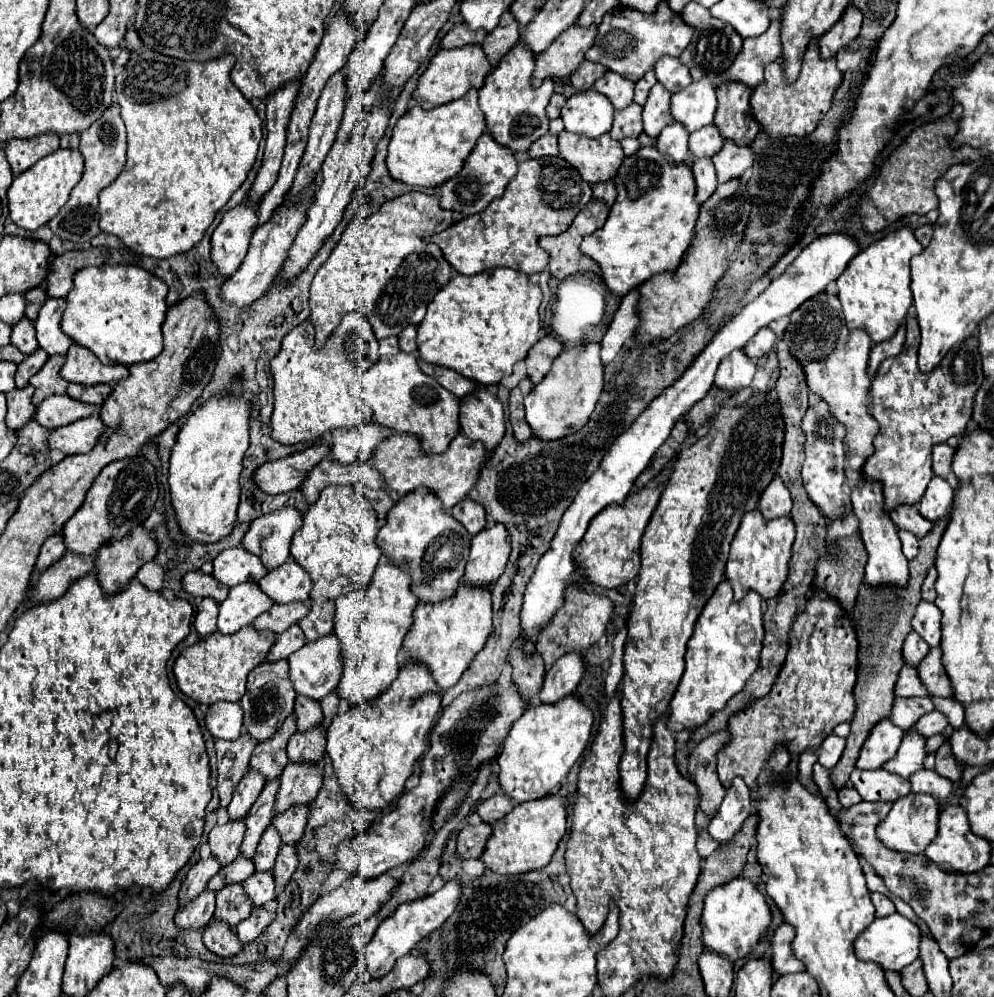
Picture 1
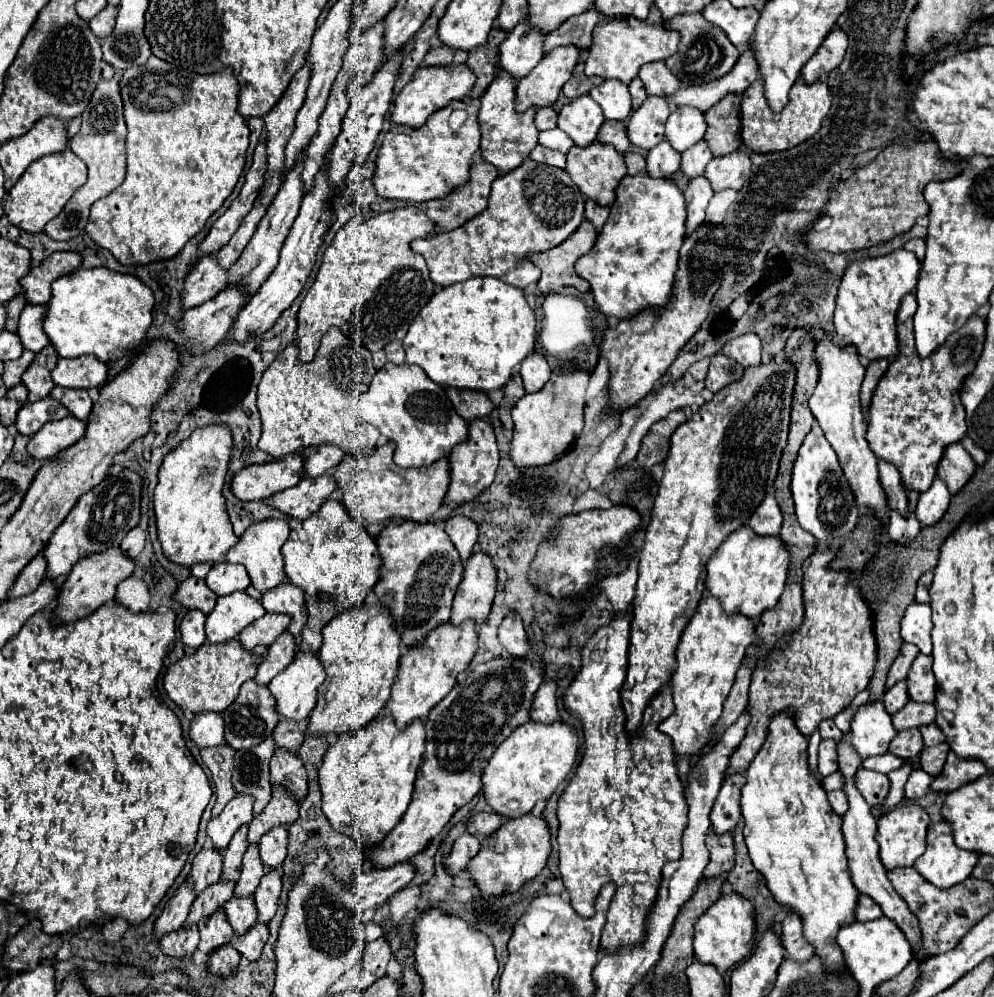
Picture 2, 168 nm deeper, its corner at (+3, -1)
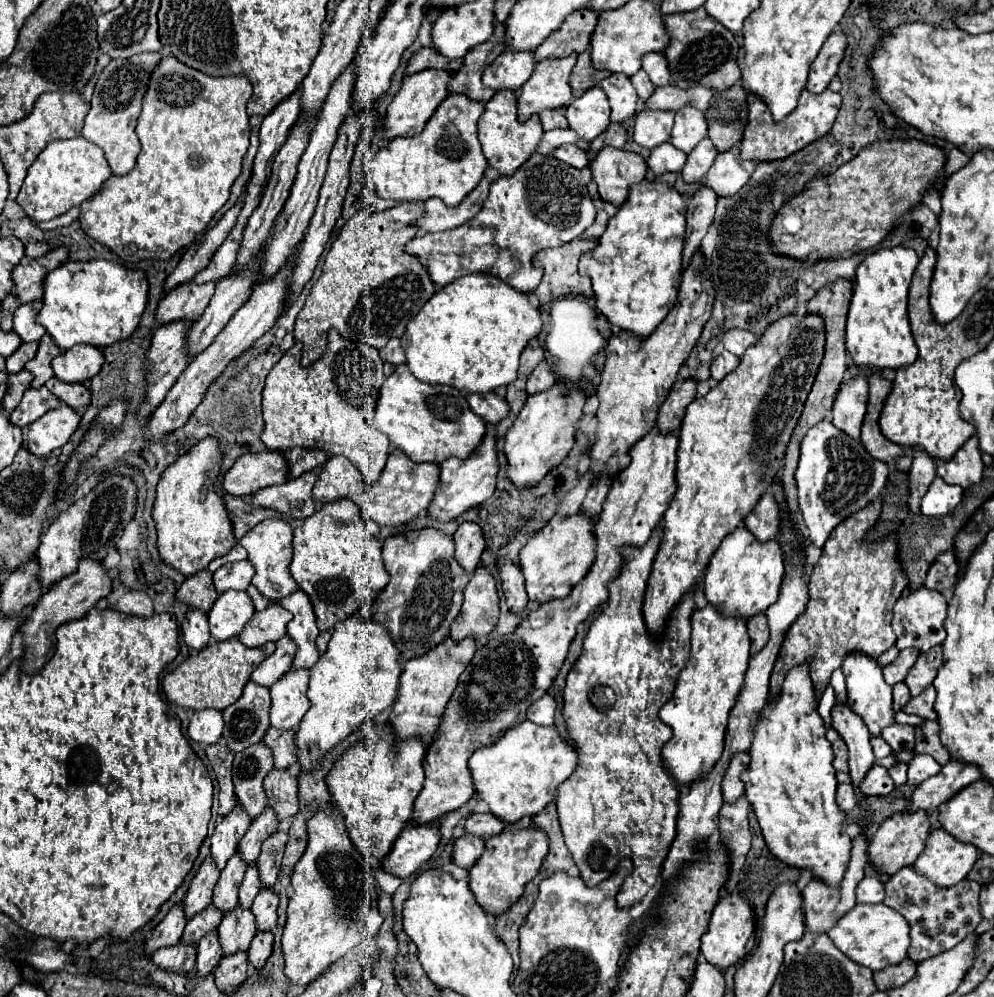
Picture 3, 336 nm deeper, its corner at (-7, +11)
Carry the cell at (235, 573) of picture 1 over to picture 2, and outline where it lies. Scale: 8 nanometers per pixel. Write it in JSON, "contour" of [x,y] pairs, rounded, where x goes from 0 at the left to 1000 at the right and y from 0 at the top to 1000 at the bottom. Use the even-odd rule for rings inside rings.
{"contour":[[[221,564],[215,566],[209,574],[207,586],[217,598],[227,598],[237,592],[247,592],[252,588],[252,580],[247,576],[247,570],[231,564]]]}

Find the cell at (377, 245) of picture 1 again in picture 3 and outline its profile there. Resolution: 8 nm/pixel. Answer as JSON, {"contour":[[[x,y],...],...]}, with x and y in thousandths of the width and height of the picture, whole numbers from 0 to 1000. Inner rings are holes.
{"contour":[[[406,203],[386,213],[374,215],[360,213],[346,225],[340,239],[336,241],[334,249],[328,255],[322,279],[314,287],[308,305],[298,319],[296,339],[298,343],[304,343],[304,361],[302,361],[304,367],[312,367],[326,355],[328,337],[332,329],[340,331],[340,335],[348,341],[366,343],[376,349],[386,349],[392,339],[402,339],[406,335],[406,329],[412,323],[412,319],[416,319],[421,311],[437,295],[437,287],[429,269],[423,265],[419,257],[406,253],[406,245],[421,235],[421,229],[412,227],[412,223],[423,217],[425,217],[425,203]]]}

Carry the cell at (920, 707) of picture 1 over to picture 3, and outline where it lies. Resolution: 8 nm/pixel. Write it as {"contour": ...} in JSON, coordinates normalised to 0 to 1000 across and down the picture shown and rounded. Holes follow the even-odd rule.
{"contour":[[[934,688],[926,698],[920,698],[907,712],[911,716],[922,716],[932,722],[942,722],[940,702],[942,702],[942,692],[940,692],[940,688]]]}

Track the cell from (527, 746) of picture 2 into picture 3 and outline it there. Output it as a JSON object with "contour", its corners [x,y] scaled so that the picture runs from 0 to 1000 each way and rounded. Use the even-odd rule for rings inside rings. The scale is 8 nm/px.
{"contour":[[[547,696],[533,710],[525,726],[515,728],[503,742],[479,752],[473,760],[473,774],[479,796],[493,808],[493,816],[517,826],[527,818],[539,818],[557,802],[561,788],[575,776],[581,766],[575,748],[565,742],[557,726],[559,704]]]}

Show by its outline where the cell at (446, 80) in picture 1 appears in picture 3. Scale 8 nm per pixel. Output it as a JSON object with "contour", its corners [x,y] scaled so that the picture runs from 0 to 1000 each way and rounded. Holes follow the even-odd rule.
{"contour":[[[425,70],[421,74],[408,76],[404,82],[404,88],[400,90],[400,94],[396,96],[396,100],[390,106],[388,118],[386,118],[386,138],[394,140],[400,136],[419,136],[427,130],[427,124],[431,122],[431,118],[437,114],[437,110],[441,108],[441,104],[451,96],[451,80],[453,80],[453,72],[447,70]]]}

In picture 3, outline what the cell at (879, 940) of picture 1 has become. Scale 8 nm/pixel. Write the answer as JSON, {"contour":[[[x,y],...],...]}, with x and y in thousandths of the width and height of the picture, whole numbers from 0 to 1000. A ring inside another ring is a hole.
{"contour":[[[861,907],[853,917],[849,917],[849,921],[845,921],[845,925],[841,925],[841,929],[837,929],[837,933],[833,933],[833,939],[853,961],[879,975],[905,967],[915,949],[913,925],[889,907]]]}

